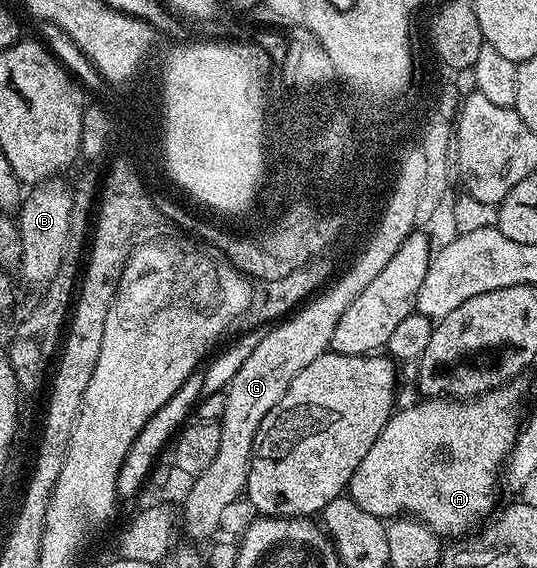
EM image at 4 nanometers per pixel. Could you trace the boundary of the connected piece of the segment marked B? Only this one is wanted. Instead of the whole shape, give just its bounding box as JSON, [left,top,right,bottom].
[17,178,72,286]

